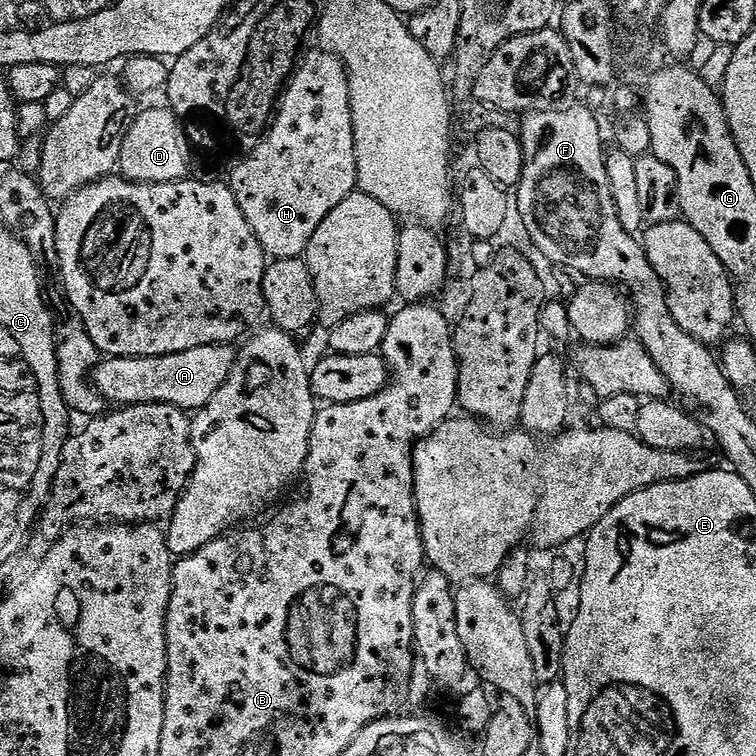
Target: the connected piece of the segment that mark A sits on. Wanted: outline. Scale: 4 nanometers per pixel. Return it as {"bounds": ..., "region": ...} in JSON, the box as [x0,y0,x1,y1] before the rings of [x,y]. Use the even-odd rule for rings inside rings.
{"bounds":[91,344,238,410],"region":[[[211,344],[194,346],[194,350],[182,350],[178,354],[161,356],[110,356],[101,359],[92,371],[91,382],[100,391],[109,405],[127,406],[129,404],[173,404],[175,408],[199,410],[214,398],[214,394],[230,378],[230,370],[236,364],[238,352],[232,344]]]}

